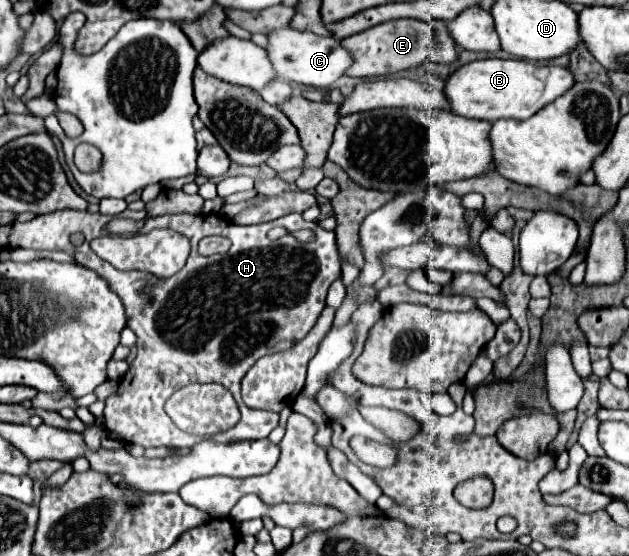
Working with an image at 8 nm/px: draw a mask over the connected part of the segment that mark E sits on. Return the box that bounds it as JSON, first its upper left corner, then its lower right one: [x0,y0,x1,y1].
[340,19,458,77]

